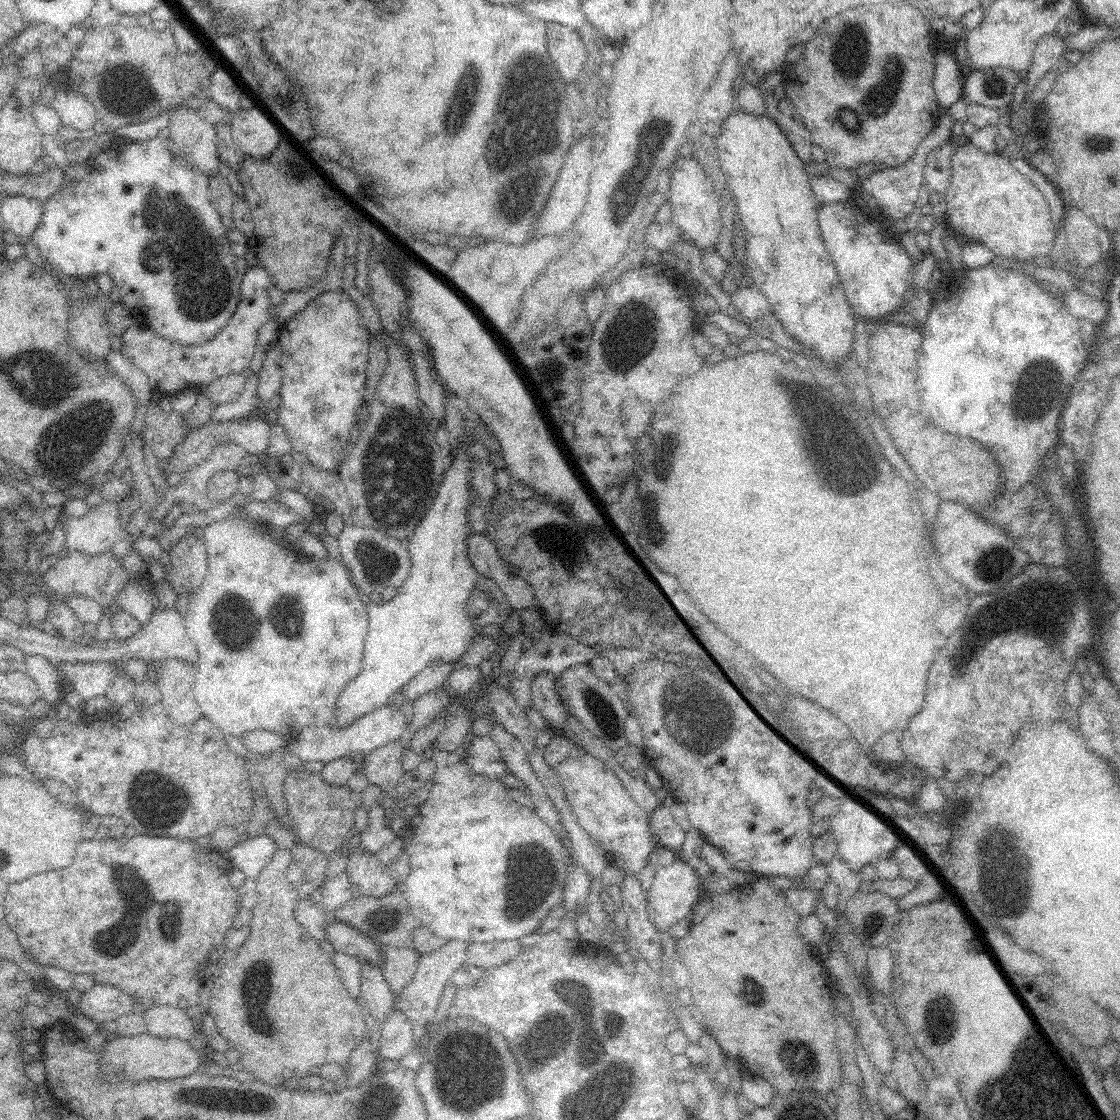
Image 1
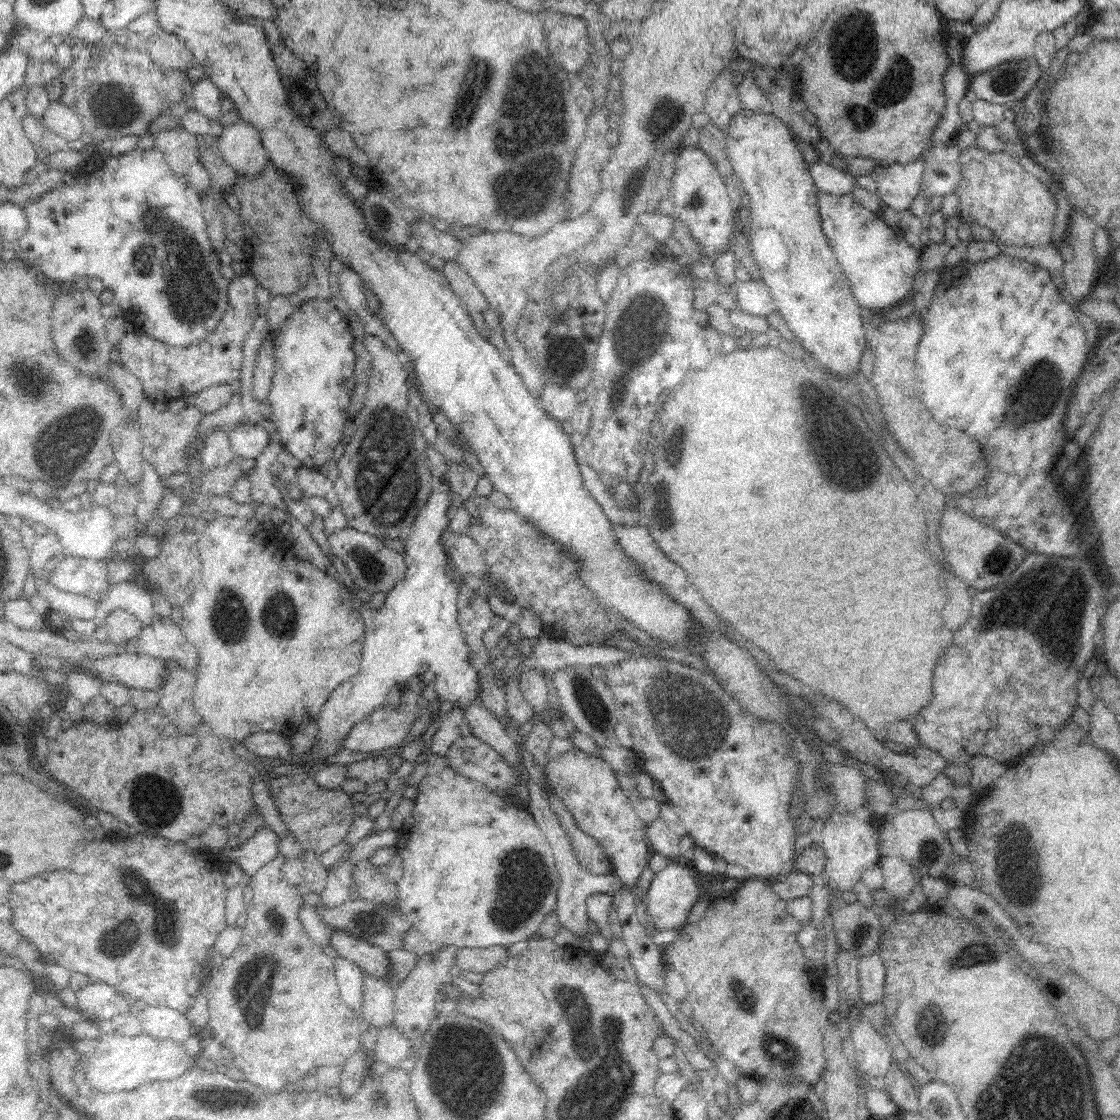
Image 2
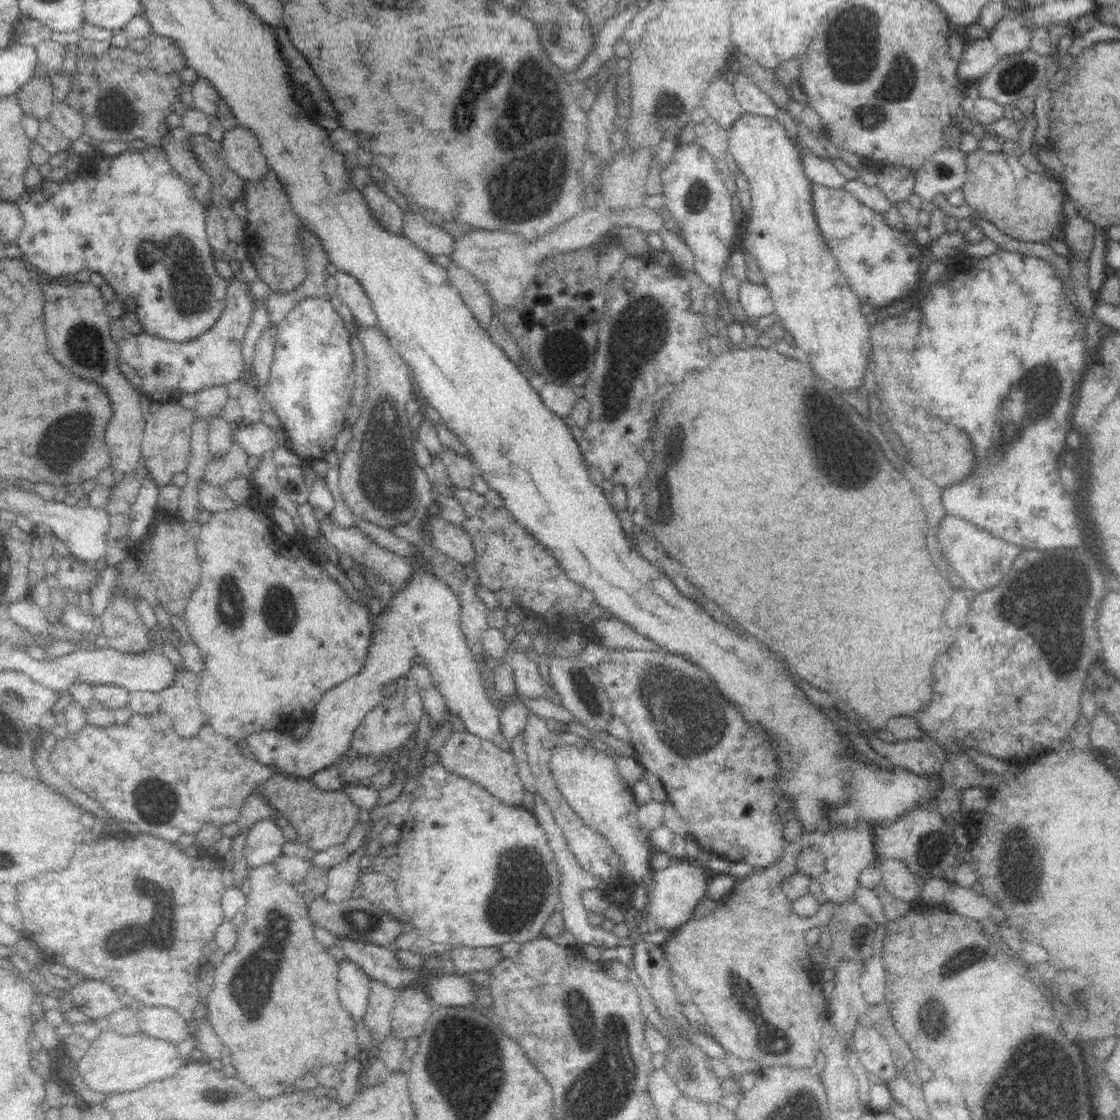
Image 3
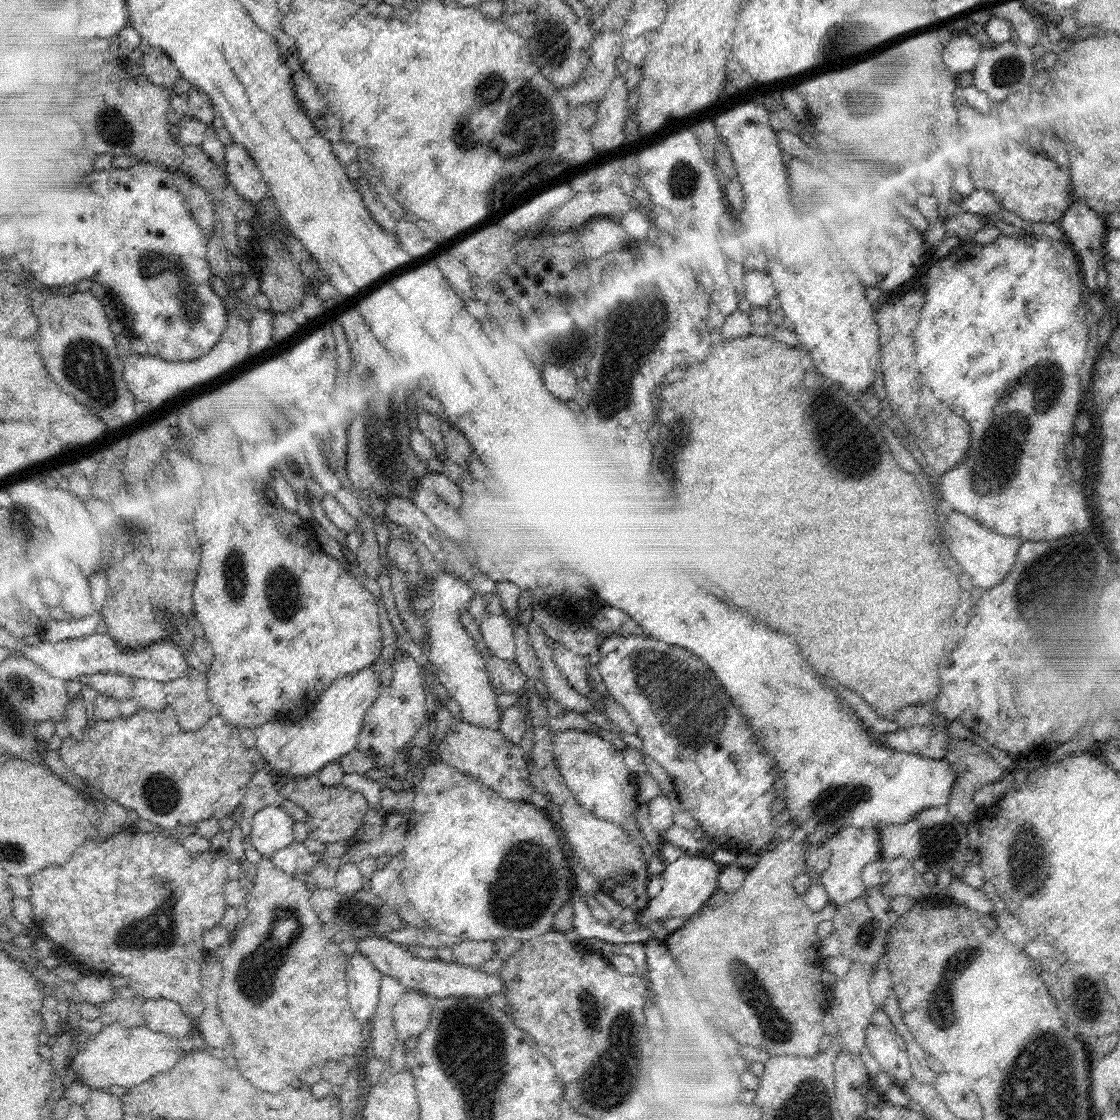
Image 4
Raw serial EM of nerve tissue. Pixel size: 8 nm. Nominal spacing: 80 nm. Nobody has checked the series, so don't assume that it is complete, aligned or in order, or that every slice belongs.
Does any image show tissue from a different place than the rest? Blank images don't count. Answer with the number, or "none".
none

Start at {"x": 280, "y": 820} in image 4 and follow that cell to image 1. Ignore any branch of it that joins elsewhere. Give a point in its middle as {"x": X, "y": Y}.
{"x": 252, "y": 856}

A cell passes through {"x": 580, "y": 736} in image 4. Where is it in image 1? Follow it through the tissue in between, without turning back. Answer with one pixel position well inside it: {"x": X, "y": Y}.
{"x": 602, "y": 808}

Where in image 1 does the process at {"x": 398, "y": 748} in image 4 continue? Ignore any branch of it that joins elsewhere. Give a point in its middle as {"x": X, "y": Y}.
{"x": 322, "y": 745}

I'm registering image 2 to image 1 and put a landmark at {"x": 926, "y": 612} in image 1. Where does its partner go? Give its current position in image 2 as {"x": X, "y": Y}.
{"x": 932, "y": 607}

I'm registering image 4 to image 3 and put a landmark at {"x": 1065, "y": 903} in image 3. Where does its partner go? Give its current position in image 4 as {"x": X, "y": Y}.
{"x": 1072, "y": 898}

